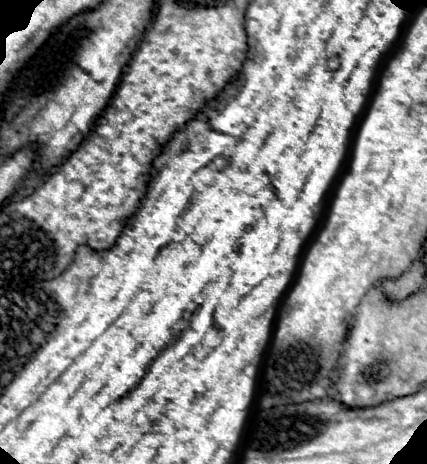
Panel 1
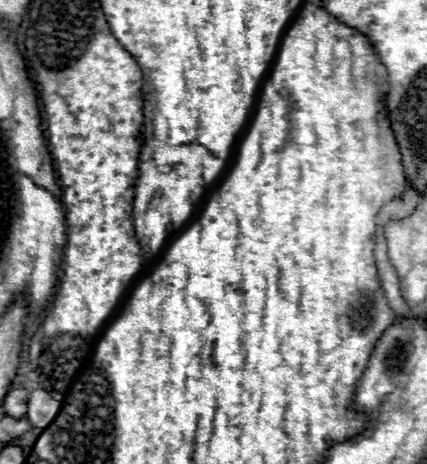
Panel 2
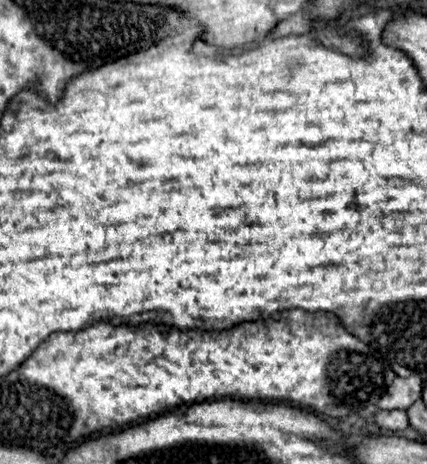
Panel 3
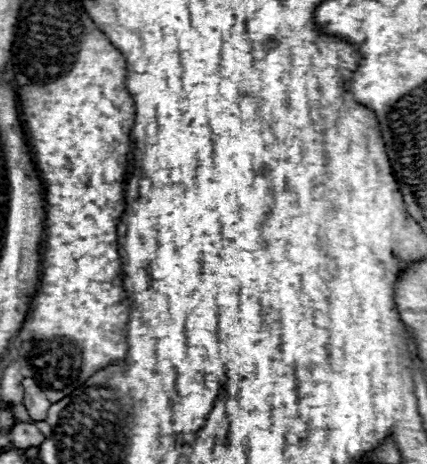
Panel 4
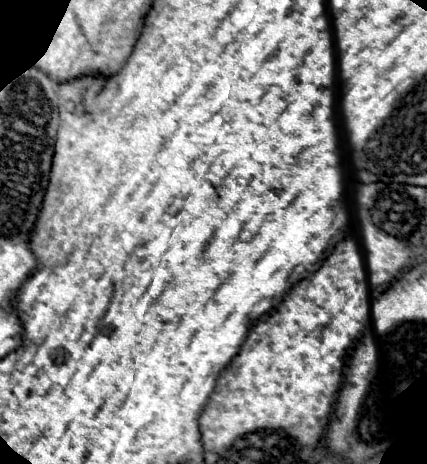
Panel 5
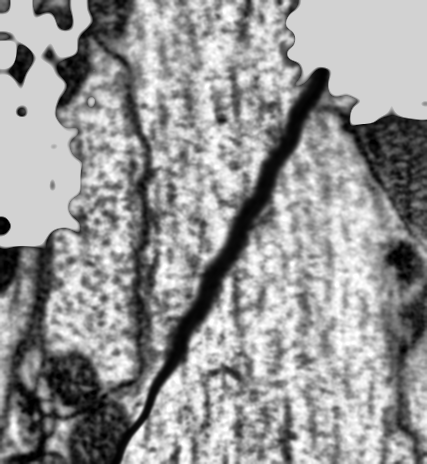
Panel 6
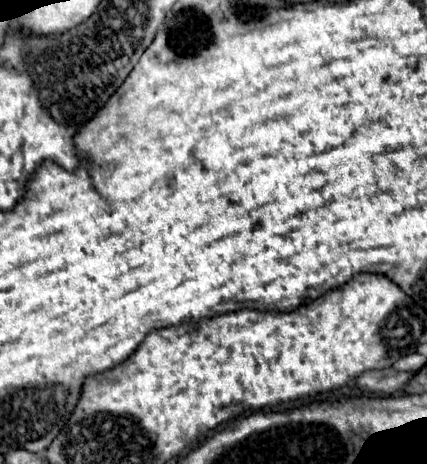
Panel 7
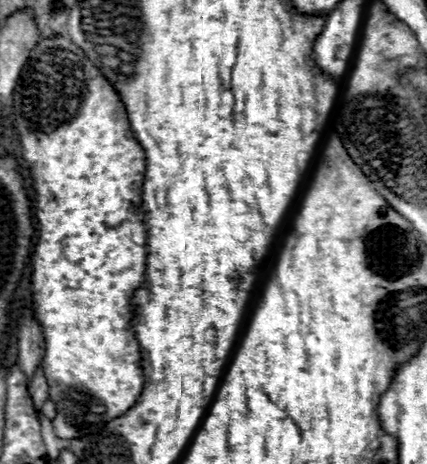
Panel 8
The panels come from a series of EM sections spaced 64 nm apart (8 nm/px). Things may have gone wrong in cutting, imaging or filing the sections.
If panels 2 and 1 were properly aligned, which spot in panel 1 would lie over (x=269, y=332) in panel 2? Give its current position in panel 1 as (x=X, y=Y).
(x=222, y=377)

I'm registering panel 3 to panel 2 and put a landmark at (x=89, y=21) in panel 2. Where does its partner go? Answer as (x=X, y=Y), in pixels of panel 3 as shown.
(x=10, y=386)

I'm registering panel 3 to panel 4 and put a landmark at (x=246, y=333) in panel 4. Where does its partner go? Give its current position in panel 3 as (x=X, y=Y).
(x=311, y=190)

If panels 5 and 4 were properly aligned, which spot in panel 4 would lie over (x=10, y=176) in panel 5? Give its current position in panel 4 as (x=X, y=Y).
(x=419, y=157)

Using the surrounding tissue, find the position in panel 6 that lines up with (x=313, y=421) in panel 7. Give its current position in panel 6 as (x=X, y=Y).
(x=13, y=274)

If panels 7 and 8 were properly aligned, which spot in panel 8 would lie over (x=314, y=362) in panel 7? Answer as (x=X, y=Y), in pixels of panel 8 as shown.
(x=68, y=304)

